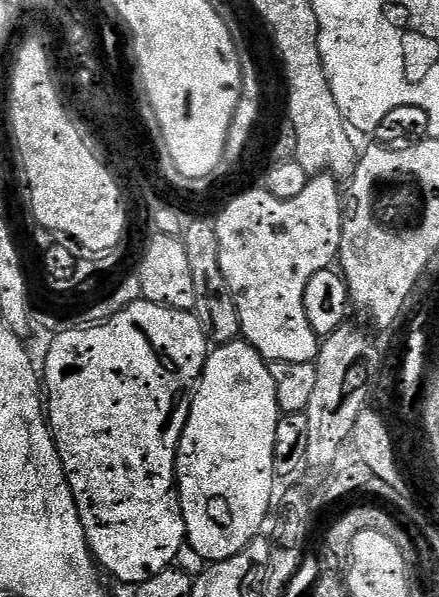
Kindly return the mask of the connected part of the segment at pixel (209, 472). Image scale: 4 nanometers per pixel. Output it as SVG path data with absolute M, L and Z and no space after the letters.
M244 339L233 340L229 344L218 344L205 359L205 369L201 372L201 378L197 381L193 393L193 405L189 411L189 417L185 423L185 429L181 435L181 441L177 447L177 495L181 497L181 513L185 523L185 538L187 543L202 555L206 562L226 560L239 550L243 550L255 537L262 535L261 527L269 516L269 507L273 504L273 447L275 446L275 426L283 415L277 399L275 398L275 381L271 379L269 364L250 344Z

